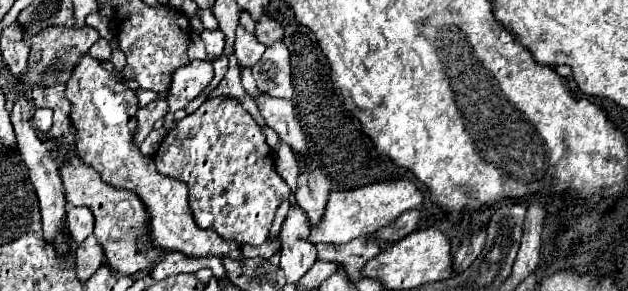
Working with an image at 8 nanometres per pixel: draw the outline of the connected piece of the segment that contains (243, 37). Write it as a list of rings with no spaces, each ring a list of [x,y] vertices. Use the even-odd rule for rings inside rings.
[[[237,24],[237,38],[235,38],[235,56],[241,66],[253,66],[261,54],[265,52],[265,44],[255,40],[253,34],[249,34],[241,24]]]

